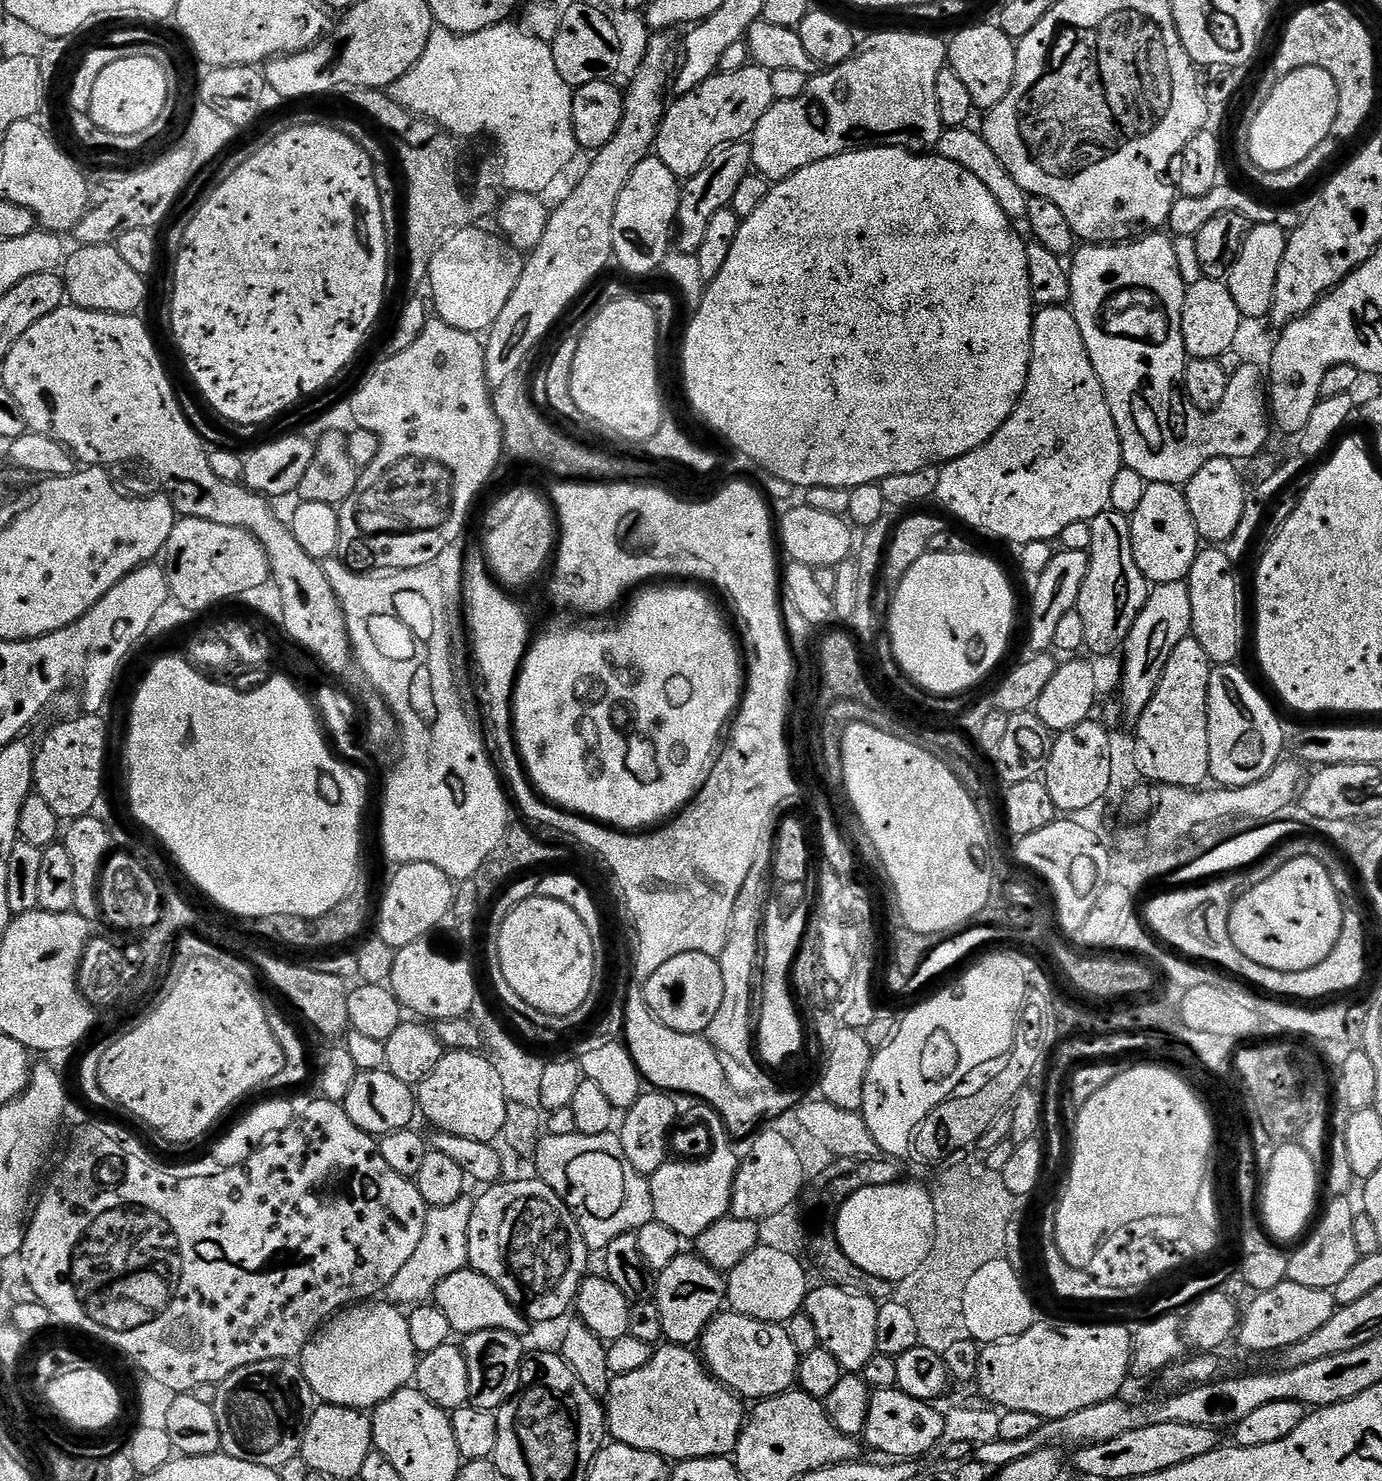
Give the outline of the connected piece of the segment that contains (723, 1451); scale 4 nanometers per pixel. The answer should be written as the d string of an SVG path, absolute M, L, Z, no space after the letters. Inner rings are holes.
M665 1343L657 1347L652 1354L652 1360L642 1366L642 1370L634 1370L634 1374L625 1376L613 1376L612 1386L608 1390L606 1397L606 1432L609 1437L617 1444L634 1446L634 1450L646 1450L647 1452L656 1452L663 1456L669 1462L679 1462L682 1460L701 1460L702 1458L718 1458L719 1456L728 1458L733 1455L740 1441L740 1432L743 1431L746 1423L746 1408L743 1408L741 1397L735 1392L724 1387L711 1372L708 1371L708 1365L704 1363L699 1355L692 1353L691 1347L683 1344Z

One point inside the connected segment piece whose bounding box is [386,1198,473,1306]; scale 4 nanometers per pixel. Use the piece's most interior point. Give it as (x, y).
(443, 1251)

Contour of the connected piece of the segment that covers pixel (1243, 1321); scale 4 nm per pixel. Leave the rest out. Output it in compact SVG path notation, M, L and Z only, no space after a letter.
M1284 1280L1274 1290L1253 1295L1252 1305L1243 1309L1238 1329L1238 1341L1252 1352L1272 1352L1278 1354L1283 1348L1310 1338L1314 1330L1326 1326L1338 1307L1336 1297L1327 1288L1298 1286L1298 1282Z

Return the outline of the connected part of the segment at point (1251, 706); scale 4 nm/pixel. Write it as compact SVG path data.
M1221 664L1213 667L1210 674L1210 682L1208 683L1208 741L1210 742L1210 766L1208 767L1208 775L1221 788L1241 788L1242 786L1250 786L1254 782L1258 782L1262 778L1266 778L1266 774L1270 774L1270 770L1281 759L1283 750L1286 748L1286 740L1284 744L1284 728L1280 725L1280 720L1276 717L1274 709L1268 705L1268 700L1252 685L1252 680L1246 673L1236 664Z

